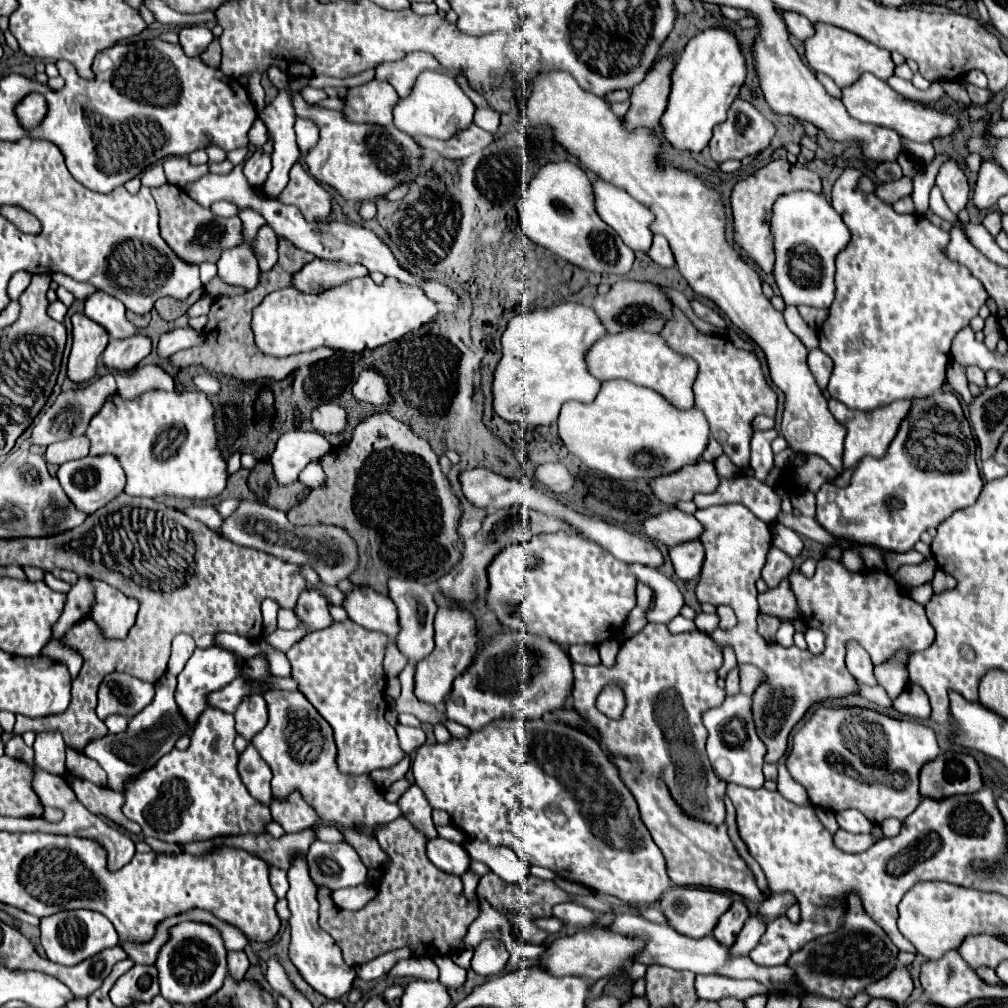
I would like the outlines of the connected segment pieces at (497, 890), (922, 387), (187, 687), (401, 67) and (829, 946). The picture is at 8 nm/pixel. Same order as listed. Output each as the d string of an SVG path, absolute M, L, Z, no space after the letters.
M488 872L480 878L478 882L478 888L476 888L476 894L486 898L490 902L492 908L498 908L498 910L504 910L506 916L518 926L520 930L520 938L524 942L530 942L530 944L542 944L542 940L546 938L546 932L538 930L532 920L536 918L548 918L550 912L552 912L552 906L556 904L562 904L562 902L568 902L572 900L574 896L560 890L552 880L542 880L542 878L534 878L534 876L528 876L524 884L508 884L504 880L500 880L494 872Z
M844 170L832 190L832 206L842 216L852 238L836 256L836 300L830 306L828 320L818 330L818 338L820 350L834 360L834 372L828 382L830 396L850 410L874 410L894 400L922 398L944 386L950 344L978 314L988 294L966 266L946 256L948 232L918 214L896 214L892 206L874 194L860 192L856 188L860 176L862 172L858 170Z
M216 646L206 648L206 650L200 650L200 648L194 650L194 654L186 662L184 670L178 674L178 686L176 686L176 694L174 694L178 710L182 712L182 718L186 720L186 724L190 724L190 730L194 730L194 724L198 722L202 708L206 708L206 694L232 682L238 676L238 672L240 672L240 666L234 662L234 656L230 650L216 648Z
M412 52L410 56L404 56L402 60L396 60L394 64L378 64L376 78L390 82L396 88L398 96L406 96L410 88L414 86L416 76L426 68L442 70L438 60L434 60L434 56L424 52Z
M850 896L848 916L842 928L838 932L812 940L810 944L794 952L788 962L790 968L798 972L798 980L802 980L802 988L806 988L808 994L846 1002L862 992L868 984L888 976L896 968L896 956L898 948L892 944L892 940L862 910L858 896Z

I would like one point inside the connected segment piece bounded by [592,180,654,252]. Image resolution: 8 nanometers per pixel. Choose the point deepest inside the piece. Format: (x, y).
(631, 220)

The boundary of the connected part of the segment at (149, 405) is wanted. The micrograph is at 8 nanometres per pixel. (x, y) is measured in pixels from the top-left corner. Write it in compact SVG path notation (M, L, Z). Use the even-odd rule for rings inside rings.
M152 390L132 402L126 402L114 394L110 396L110 400L106 400L106 404L92 418L86 430L86 436L90 440L90 456L114 454L126 472L124 492L130 496L146 496L146 498L170 496L186 500L214 498L226 488L226 462L220 458L216 446L212 414L214 408L202 392L178 394L178 392Z

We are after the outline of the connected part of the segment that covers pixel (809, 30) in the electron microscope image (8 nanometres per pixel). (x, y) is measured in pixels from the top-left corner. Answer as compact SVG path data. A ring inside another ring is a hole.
M784 12L782 16L788 26L788 32L792 36L796 36L798 40L806 40L814 34L814 24L810 20L806 20L806 16L802 16L798 12Z

